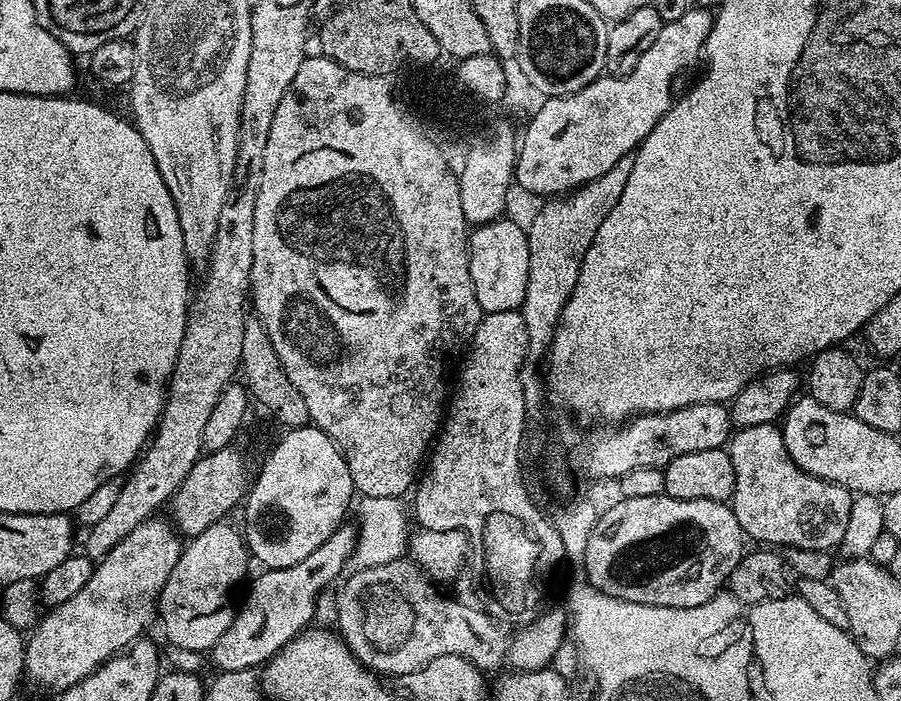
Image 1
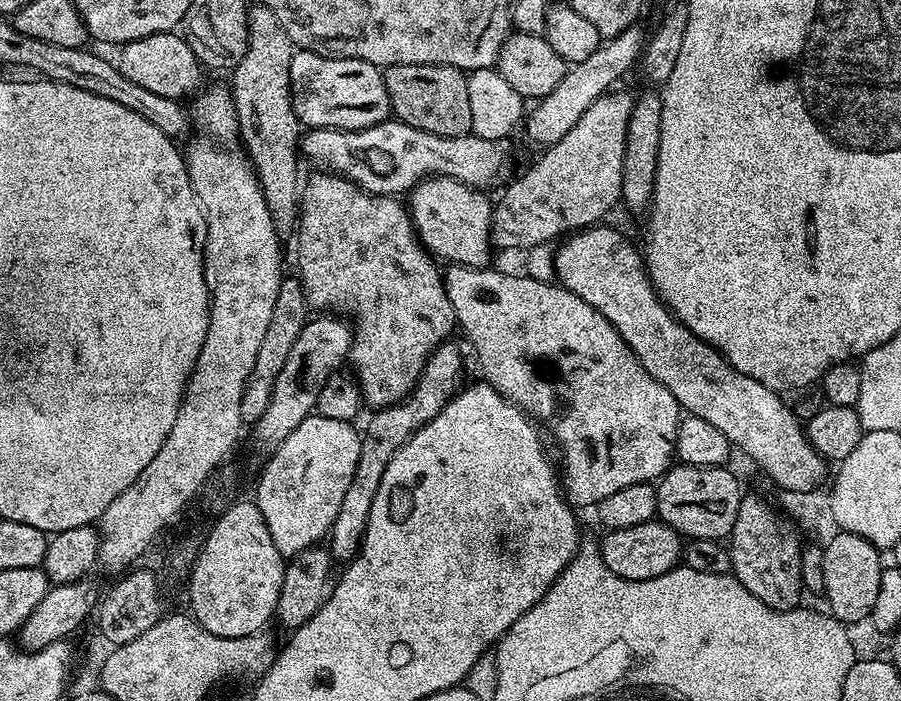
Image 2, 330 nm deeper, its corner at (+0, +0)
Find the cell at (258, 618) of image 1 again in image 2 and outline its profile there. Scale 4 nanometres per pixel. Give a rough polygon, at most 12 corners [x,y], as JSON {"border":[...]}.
{"border":[[439,344],[418,382],[362,428],[358,466],[326,537],[360,549],[390,458],[456,395],[464,360]]}

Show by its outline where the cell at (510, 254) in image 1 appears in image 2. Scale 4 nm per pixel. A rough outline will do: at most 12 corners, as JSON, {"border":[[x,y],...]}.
{"border":[[449,176],[427,177],[406,207],[433,257],[493,263],[494,204]]}

